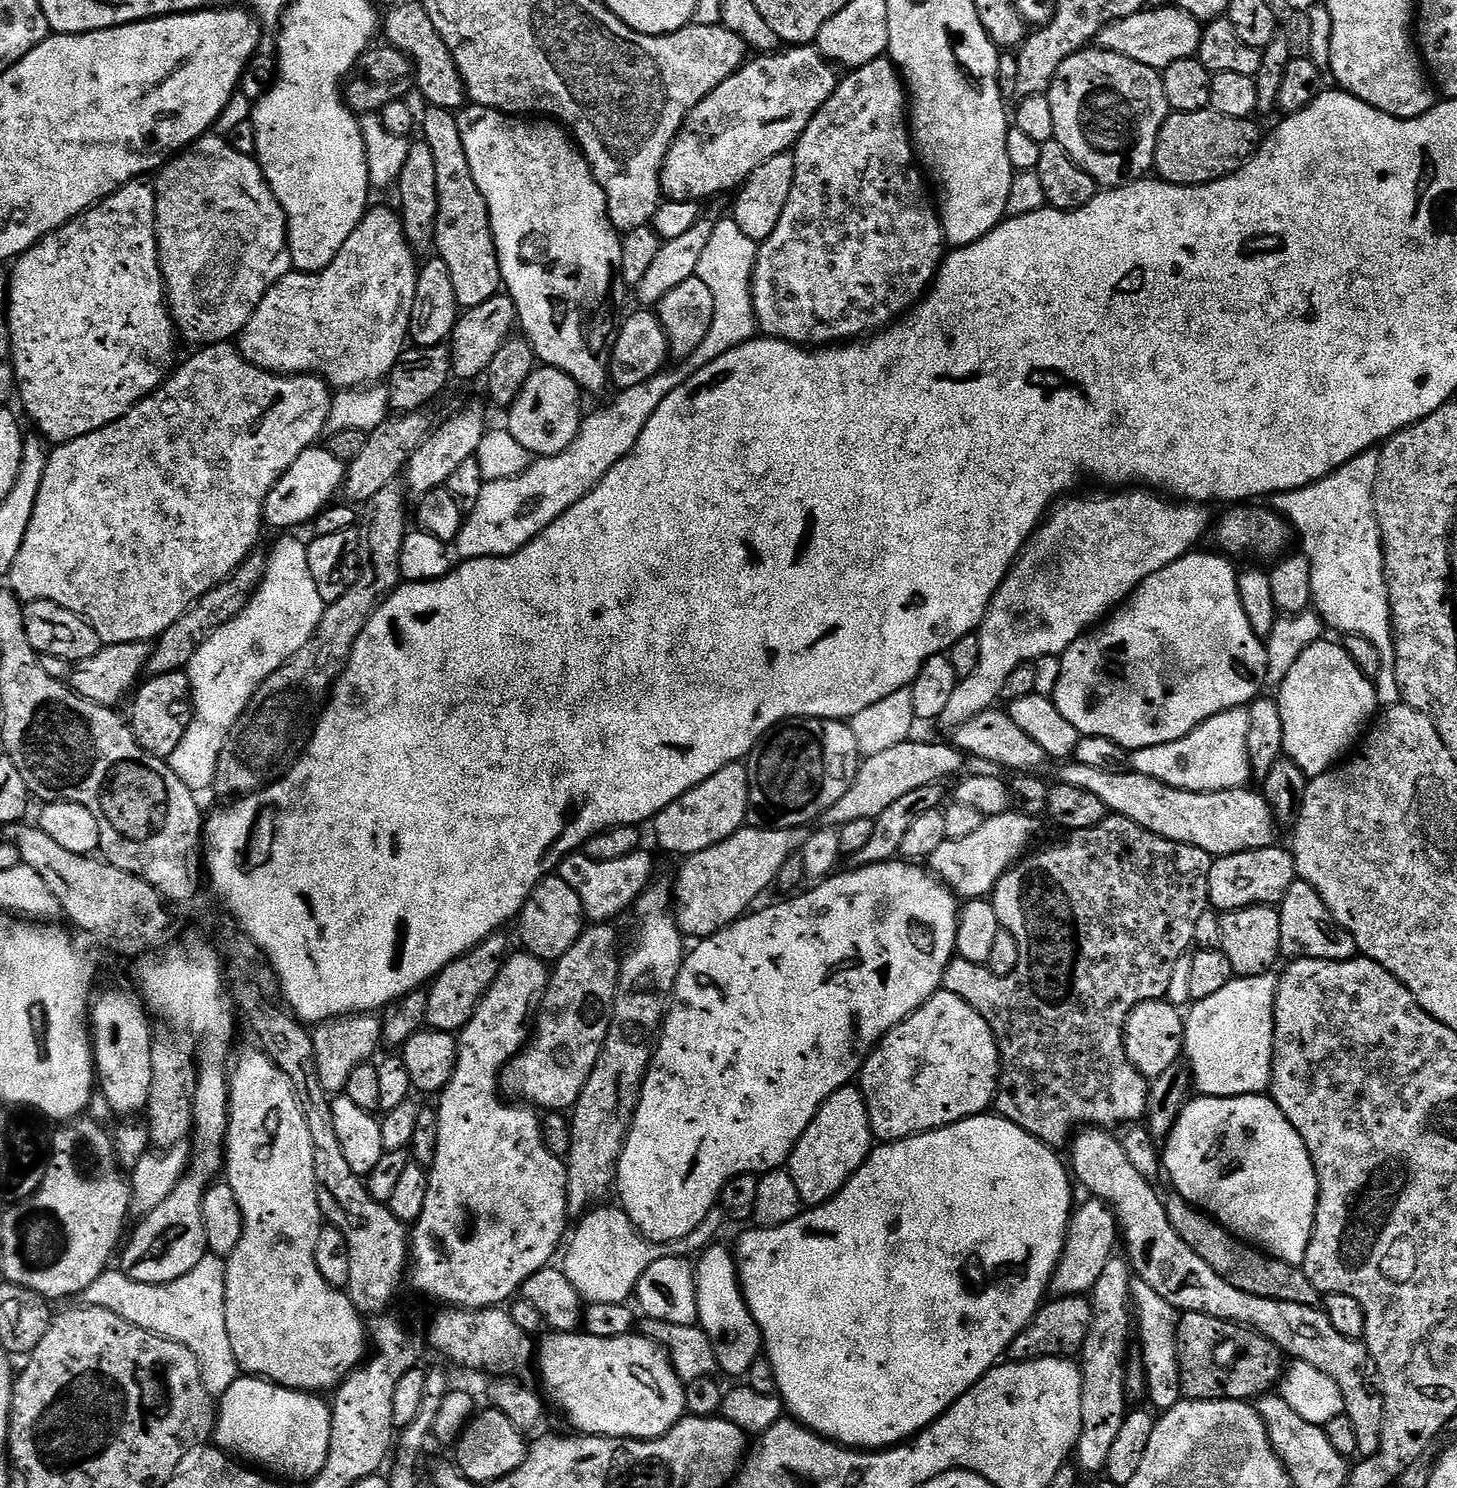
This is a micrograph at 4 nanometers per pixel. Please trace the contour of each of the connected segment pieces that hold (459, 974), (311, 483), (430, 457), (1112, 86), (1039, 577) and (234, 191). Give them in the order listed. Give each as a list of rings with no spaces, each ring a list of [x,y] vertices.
[[[493,934],[487,936],[475,948],[471,948],[465,956],[451,960],[431,981],[427,989],[425,1025],[438,1032],[453,1034],[463,1030],[472,1021],[476,1007],[479,1006],[488,989],[492,987],[492,983],[496,981],[496,975],[499,974],[506,959],[506,953],[509,951],[507,948],[508,944],[500,937],[500,934]]]
[[[327,447],[307,448],[272,488],[272,493],[264,504],[267,527],[296,530],[292,528],[306,523],[307,520],[308,523],[315,521],[316,517],[333,503],[332,495],[339,490],[340,483],[344,480],[344,468],[346,468],[345,461],[334,458],[334,454],[330,454]]]
[[[476,404],[470,405],[469,408],[460,408],[453,416],[446,417],[421,444],[419,441],[413,447],[406,465],[407,491],[411,495],[413,492],[416,496],[424,496],[435,488],[443,489],[456,467],[475,457],[478,442],[482,442],[485,431],[484,412]]]
[[[1089,46],[1064,59],[1046,95],[1054,114],[1054,139],[1078,167],[1096,180],[1097,185],[1105,189],[1121,188],[1145,179],[1153,171],[1158,134],[1164,119],[1170,115],[1164,77],[1157,69],[1142,66],[1142,62],[1134,62],[1099,46]]]
[[[1116,490],[1113,496],[1076,496],[1069,495],[1067,498],[1061,498],[1052,505],[1047,516],[1040,521],[1040,526],[1035,534],[1024,543],[1024,548],[1020,555],[1017,556],[1012,568],[1008,571],[1008,576],[998,586],[998,590],[994,594],[990,602],[984,620],[980,623],[978,635],[980,637],[980,657],[978,658],[978,666],[974,670],[974,674],[963,677],[957,683],[954,694],[950,694],[950,702],[946,702],[946,710],[942,710],[939,718],[941,725],[945,724],[948,730],[955,730],[962,722],[968,722],[970,718],[974,718],[978,714],[989,711],[993,707],[992,703],[1000,700],[1000,691],[1002,690],[1002,682],[1006,682],[1006,678],[1010,678],[1010,674],[1014,674],[1014,670],[1018,666],[1029,662],[1035,662],[1044,655],[1063,656],[1064,651],[1076,641],[1085,632],[1089,631],[1093,626],[1099,625],[1117,606],[1124,603],[1136,591],[1136,587],[1142,580],[1150,578],[1150,574],[1154,574],[1158,570],[1162,570],[1166,566],[1170,566],[1174,561],[1187,556],[1189,552],[1197,547],[1196,544],[1210,528],[1210,520],[1208,524],[1209,509],[1204,506],[1185,506],[1180,502],[1173,502],[1171,499],[1165,498],[1163,495],[1157,494],[1152,490]]]
[[[209,134],[195,140],[190,148],[171,157],[163,168],[159,169],[155,177],[156,190],[156,245],[160,255],[160,272],[164,275],[164,290],[168,297],[168,307],[172,317],[172,323],[176,325],[179,335],[184,336],[192,346],[207,346],[210,344],[223,344],[239,337],[240,331],[250,322],[254,310],[262,302],[265,294],[281,280],[287,272],[293,271],[290,250],[288,249],[288,219],[278,202],[274,198],[274,190],[270,190],[268,180],[260,164],[253,157],[246,154],[238,154],[234,146],[230,146],[223,136]]]

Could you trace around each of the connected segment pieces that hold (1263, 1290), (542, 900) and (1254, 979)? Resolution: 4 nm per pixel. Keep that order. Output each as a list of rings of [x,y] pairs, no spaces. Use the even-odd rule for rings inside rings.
[[[1175,1194],[1163,1197],[1166,1218],[1170,1218],[1170,1226],[1230,1286],[1238,1286],[1238,1290],[1246,1290],[1246,1294],[1254,1294],[1258,1298],[1274,1298],[1278,1302],[1296,1302],[1298,1306],[1310,1306],[1315,1309],[1321,1303],[1322,1293],[1316,1289],[1314,1282],[1306,1278],[1303,1267],[1287,1264],[1278,1258],[1261,1252],[1260,1249],[1245,1244],[1243,1240],[1232,1235],[1222,1224],[1216,1223],[1207,1212],[1195,1208],[1186,1198]]]
[[[549,874],[520,907],[520,915],[514,927],[520,935],[519,947],[523,951],[537,956],[539,960],[555,962],[564,957],[570,946],[574,946],[574,942],[586,927],[586,917],[580,899],[574,894],[572,887],[560,875]]]
[[[1272,972],[1234,978],[1218,994],[1195,1001],[1186,1012],[1182,1056],[1188,1059],[1190,1080],[1199,1095],[1254,1096],[1269,1091],[1276,981]]]

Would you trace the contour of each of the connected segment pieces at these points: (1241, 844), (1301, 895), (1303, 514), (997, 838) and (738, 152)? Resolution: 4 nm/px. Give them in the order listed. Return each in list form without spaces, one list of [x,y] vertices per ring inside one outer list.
[[[1075,762],[1061,763],[1059,768],[1059,783],[1095,794],[1109,813],[1130,818],[1130,822],[1138,822],[1138,826],[1167,840],[1198,846],[1198,850],[1206,850],[1213,858],[1273,847],[1275,840],[1272,839],[1278,828],[1272,811],[1263,795],[1259,791],[1251,792],[1251,787],[1188,792],[1184,788],[1170,788],[1160,780],[1131,770],[1094,770],[1094,766]]]
[[[1296,879],[1278,905],[1280,913],[1280,954],[1294,960],[1350,960],[1357,955],[1354,938],[1330,914],[1326,902],[1306,881]]]
[[[1369,450],[1358,454],[1354,458],[1350,458],[1350,462],[1346,462],[1338,470],[1334,470],[1328,476],[1324,476],[1321,480],[1316,480],[1310,486],[1299,488],[1298,490],[1290,490],[1289,492],[1278,492],[1271,497],[1270,504],[1275,511],[1279,512],[1289,525],[1294,529],[1295,535],[1300,536],[1300,540],[1304,543],[1302,548],[1303,555],[1308,557],[1310,566],[1310,586],[1312,587],[1312,604],[1314,611],[1329,629],[1337,628],[1340,634],[1353,632],[1362,638],[1366,638],[1370,642],[1374,642],[1374,646],[1380,655],[1380,673],[1374,677],[1376,686],[1376,699],[1381,705],[1391,706],[1401,703],[1400,687],[1396,681],[1396,647],[1392,645],[1392,611],[1388,605],[1388,584],[1384,581],[1384,548],[1380,545],[1380,527],[1376,521],[1376,511],[1374,510],[1374,482],[1378,478],[1378,462],[1380,461],[1380,453],[1376,450]]]
[[[1009,810],[997,816],[989,816],[984,819],[982,826],[978,826],[974,830],[974,834],[966,834],[966,838],[958,838],[957,840],[944,840],[942,846],[938,846],[938,850],[934,850],[934,854],[930,857],[930,865],[932,864],[933,868],[931,868],[931,871],[947,887],[951,888],[953,896],[961,901],[967,902],[987,897],[996,889],[997,882],[1004,877],[1005,872],[1017,860],[1024,859],[1026,853],[1033,847],[1031,844],[1032,839],[1036,836],[1036,824],[1037,821],[1033,817],[1023,816],[1023,814],[1015,810]]]
[[[788,46],[757,55],[754,59],[757,60],[749,59],[735,74],[726,78],[722,86],[702,98],[685,118],[660,171],[660,187],[667,199],[704,202],[707,196],[720,196],[731,188],[739,189],[762,162],[770,162],[770,158],[795,145],[814,114],[818,114],[820,107],[832,97],[838,83],[837,69],[815,46]]]

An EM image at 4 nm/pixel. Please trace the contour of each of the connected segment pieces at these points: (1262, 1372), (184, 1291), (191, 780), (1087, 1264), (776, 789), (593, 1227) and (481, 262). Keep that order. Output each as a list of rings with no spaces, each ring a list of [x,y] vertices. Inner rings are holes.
[[[1185,1312],[1176,1326],[1176,1358],[1180,1363],[1180,1394],[1186,1400],[1255,1401],[1271,1393],[1281,1379],[1277,1345],[1243,1324]]]
[[[205,1254],[202,1262],[182,1278],[169,1284],[134,1282],[122,1270],[106,1270],[82,1294],[89,1308],[105,1308],[126,1322],[168,1340],[177,1340],[194,1354],[202,1374],[203,1385],[211,1396],[221,1396],[236,1379],[239,1365],[230,1347],[224,1309],[224,1270],[226,1264],[219,1256]]]
[[[295,535],[285,536],[288,537],[277,544],[272,556],[270,552],[263,582],[246,610],[226,626],[214,630],[214,634],[198,646],[194,658],[188,663],[186,671],[188,681],[192,683],[192,722],[167,761],[174,774],[178,774],[178,778],[197,794],[211,789],[220,751],[262,682],[312,640],[324,617],[326,605],[310,574],[308,544],[295,540],[292,537]],[[196,768],[200,768],[200,772],[196,772]]]
[[[1085,1199],[1085,1204],[1073,1211],[1068,1222],[1068,1233],[1064,1235],[1064,1249],[1056,1269],[1052,1271],[1050,1292],[1053,1297],[1083,1296],[1091,1293],[1092,1287],[1102,1278],[1108,1261],[1113,1259],[1112,1252],[1118,1248],[1118,1229],[1112,1209],[1102,1200]]]
[[[797,718],[777,724],[747,757],[748,803],[760,811],[761,821],[769,828],[807,825],[807,820],[823,817],[824,811],[846,794],[861,760],[851,723]]]
[[[619,1207],[595,1208],[579,1217],[577,1224],[580,1225],[571,1229],[563,1249],[564,1276],[570,1282],[570,1286],[574,1286],[581,1301],[588,1304],[628,1304],[633,1299],[638,1278],[651,1264],[658,1262],[663,1256],[688,1258],[699,1253],[715,1241],[712,1239],[719,1234],[720,1227],[726,1224],[723,1211],[713,1210],[686,1238],[676,1240],[673,1244],[653,1244],[636,1231],[628,1215]]]
[[[431,106],[425,107],[423,112],[428,115],[428,120],[420,116],[418,128],[434,153],[438,173],[438,222],[434,248],[440,251],[437,252],[439,260],[446,262],[446,270],[450,270],[457,305],[467,310],[482,306],[482,302],[501,291],[500,257],[496,255],[486,198],[482,198],[474,174],[470,174],[466,146],[462,146],[462,134],[458,134],[457,113]]]

